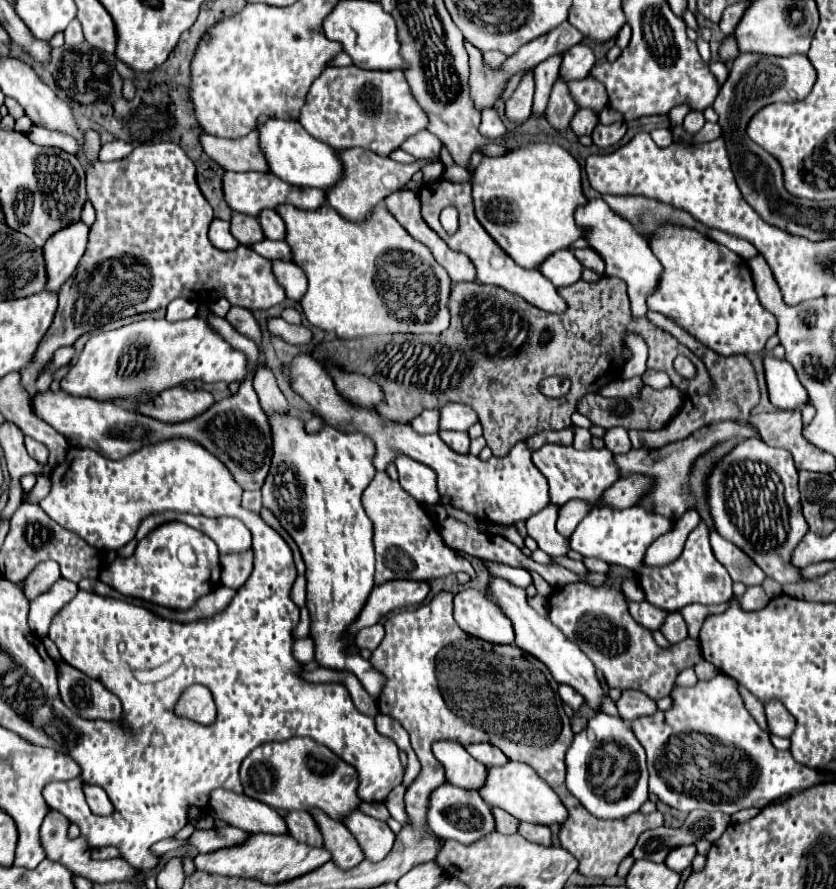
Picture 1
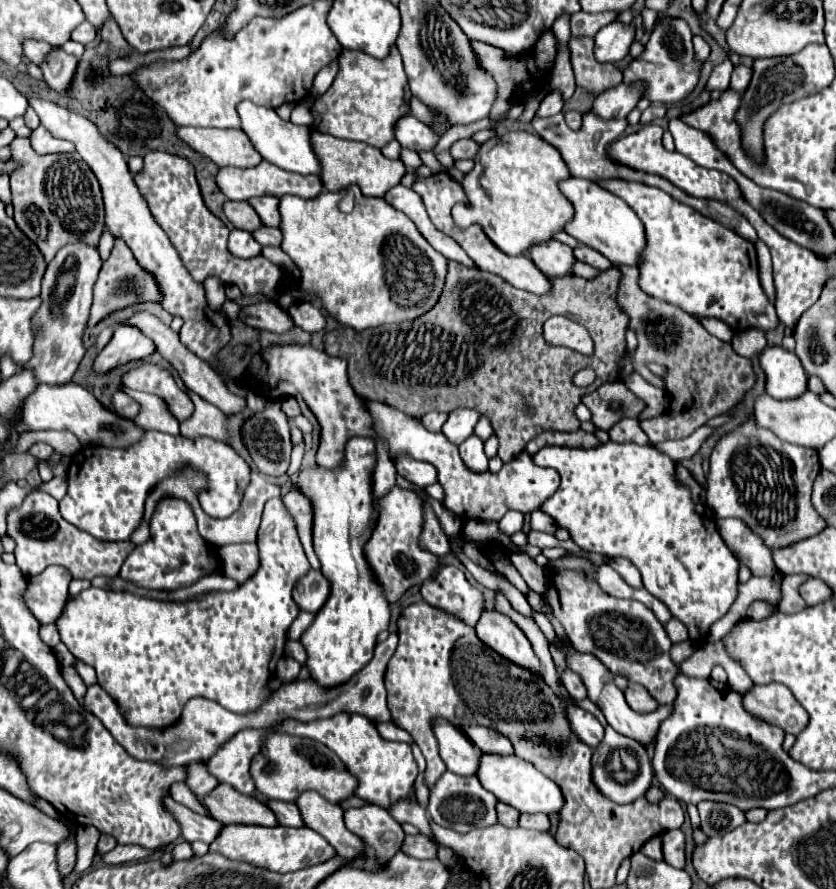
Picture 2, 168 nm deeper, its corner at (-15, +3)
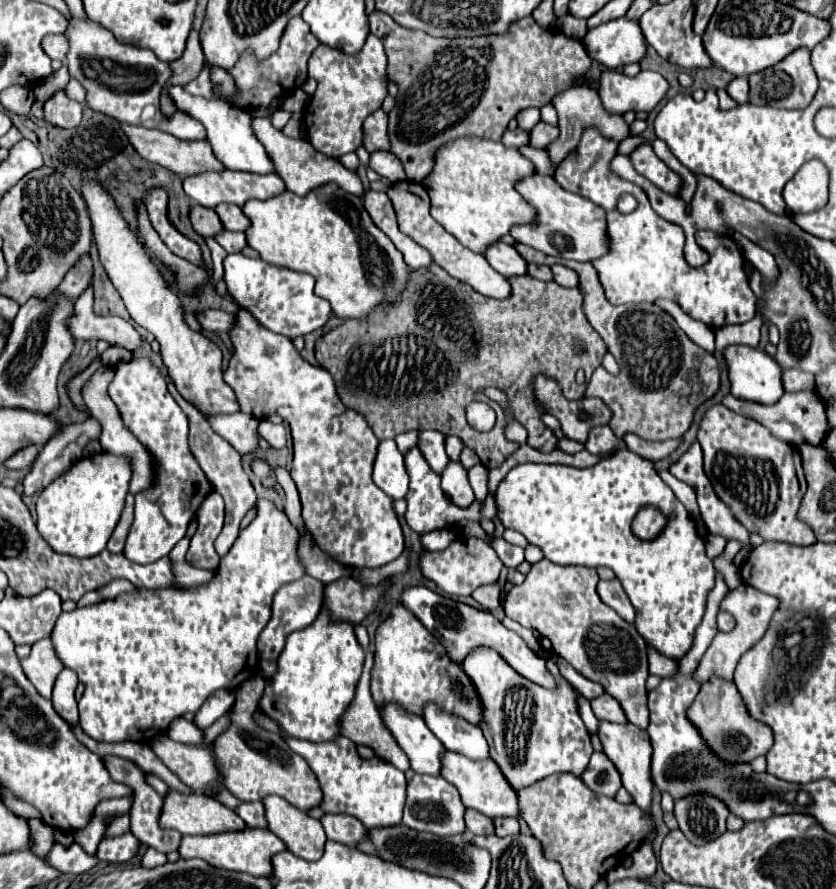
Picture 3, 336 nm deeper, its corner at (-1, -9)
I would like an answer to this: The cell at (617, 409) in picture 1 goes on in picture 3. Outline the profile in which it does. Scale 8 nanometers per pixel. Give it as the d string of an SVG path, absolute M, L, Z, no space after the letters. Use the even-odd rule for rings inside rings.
M537 376L533 382L537 390L537 400L545 402L547 412L559 418L563 434L571 440L585 442L593 428L605 426L613 418L613 412L605 408L605 402L601 398L583 398L573 402L563 398L561 388L555 380Z

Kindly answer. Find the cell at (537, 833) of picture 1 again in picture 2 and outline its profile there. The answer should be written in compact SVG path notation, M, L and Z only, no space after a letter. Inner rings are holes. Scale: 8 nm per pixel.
M521 814L519 818L521 828L533 828L533 830L549 830L549 818L545 814Z

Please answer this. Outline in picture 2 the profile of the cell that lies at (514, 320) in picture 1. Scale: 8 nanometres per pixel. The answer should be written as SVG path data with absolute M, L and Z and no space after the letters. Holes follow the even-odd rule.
M449 262L443 292L431 312L425 312L423 316L407 320L399 326L387 324L367 328L363 332L355 332L353 328L335 330L333 348L337 348L337 356L349 362L349 382L361 398L383 402L411 418L421 418L431 410L449 414L455 408L473 408L481 416L489 418L495 436L499 438L499 458L509 462L523 452L531 438L541 432L579 430L581 422L575 418L573 410L581 402L583 394L597 390L605 382L619 380L619 362L625 354L625 328L629 322L615 302L619 276L621 272L617 268L603 270L591 280L579 276L549 276L551 292L547 296L537 296L513 288L495 274L479 268L465 268L459 262ZM555 314L583 324L591 332L595 342L593 356L583 356L571 348L551 346L545 342L543 322ZM583 368L593 368L597 374L595 384L589 388L577 388L573 384L573 376ZM523 404L533 406L533 414L525 414Z

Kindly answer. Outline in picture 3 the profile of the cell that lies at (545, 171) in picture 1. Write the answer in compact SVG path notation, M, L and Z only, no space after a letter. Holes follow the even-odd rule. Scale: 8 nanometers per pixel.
M455 140L437 152L435 168L423 182L431 198L431 216L465 248L485 254L513 226L531 224L537 210L515 190L515 184L535 174L535 166L517 148L487 140Z

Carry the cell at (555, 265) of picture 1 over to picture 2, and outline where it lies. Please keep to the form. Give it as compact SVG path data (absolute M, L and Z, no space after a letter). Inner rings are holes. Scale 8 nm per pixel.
M547 240L547 244L535 244L535 248L531 248L531 252L525 252L523 256L529 258L547 276L571 274L571 266L575 262L573 248L557 240Z

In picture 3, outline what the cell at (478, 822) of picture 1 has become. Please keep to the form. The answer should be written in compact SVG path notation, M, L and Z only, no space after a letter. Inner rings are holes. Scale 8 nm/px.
M415 774L407 784L407 802L405 802L403 824L413 828L415 832L429 832L429 834L435 834L435 836L463 834L467 830L467 826L465 826L465 806L461 802L457 788L453 784L449 784L445 778Z

